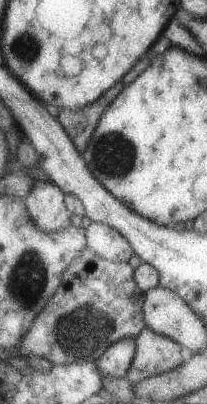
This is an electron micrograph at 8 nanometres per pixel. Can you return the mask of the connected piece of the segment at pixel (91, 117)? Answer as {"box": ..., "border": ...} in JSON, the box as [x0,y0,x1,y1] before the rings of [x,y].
{"box":[56,82,124,154],"border":[[[116,82],[98,100],[94,100],[92,104],[88,104],[88,106],[84,106],[79,110],[59,110],[56,120],[64,128],[66,135],[72,140],[73,146],[77,148],[80,154],[86,149],[94,128],[97,126],[101,116],[106,112],[108,104],[122,90],[122,86],[124,86],[122,82]]]}

